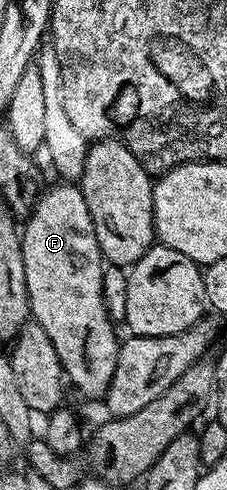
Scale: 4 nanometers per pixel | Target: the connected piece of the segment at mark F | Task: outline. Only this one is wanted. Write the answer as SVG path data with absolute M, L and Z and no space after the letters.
M57 184L45 189L37 197L36 205L32 207L26 221L28 223L25 224L24 230L22 226L20 234L20 247L31 317L42 328L46 328L46 336L50 336L54 344L54 352L58 352L58 360L64 366L67 381L71 385L73 382L86 397L99 399L108 392L108 385L116 367L116 357L120 351L120 342L108 320L110 310L103 291L100 245L79 185Z

